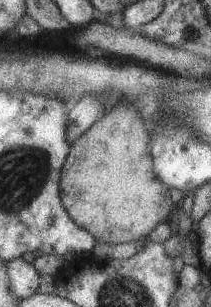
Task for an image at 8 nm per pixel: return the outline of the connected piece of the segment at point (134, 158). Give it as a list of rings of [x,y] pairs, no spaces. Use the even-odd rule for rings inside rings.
[[[126,100],[117,101],[109,113],[103,113],[71,145],[60,175],[61,201],[71,219],[80,228],[92,233],[99,244],[138,243],[175,212],[170,187],[155,175],[151,148],[151,134],[145,122]]]

